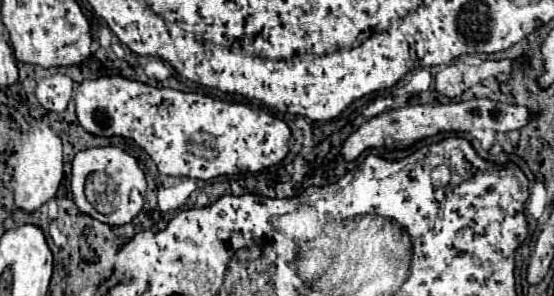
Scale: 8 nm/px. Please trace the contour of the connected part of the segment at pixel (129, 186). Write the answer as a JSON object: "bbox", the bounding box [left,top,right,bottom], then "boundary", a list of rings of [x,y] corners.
{"bbox":[70,146,146,228],"boundary":[[[116,146],[90,148],[84,152],[78,152],[72,160],[70,190],[82,214],[96,218],[114,228],[114,226],[130,224],[132,218],[142,210],[146,178],[144,178],[144,172],[138,168],[136,158],[126,154],[124,150]]]}

